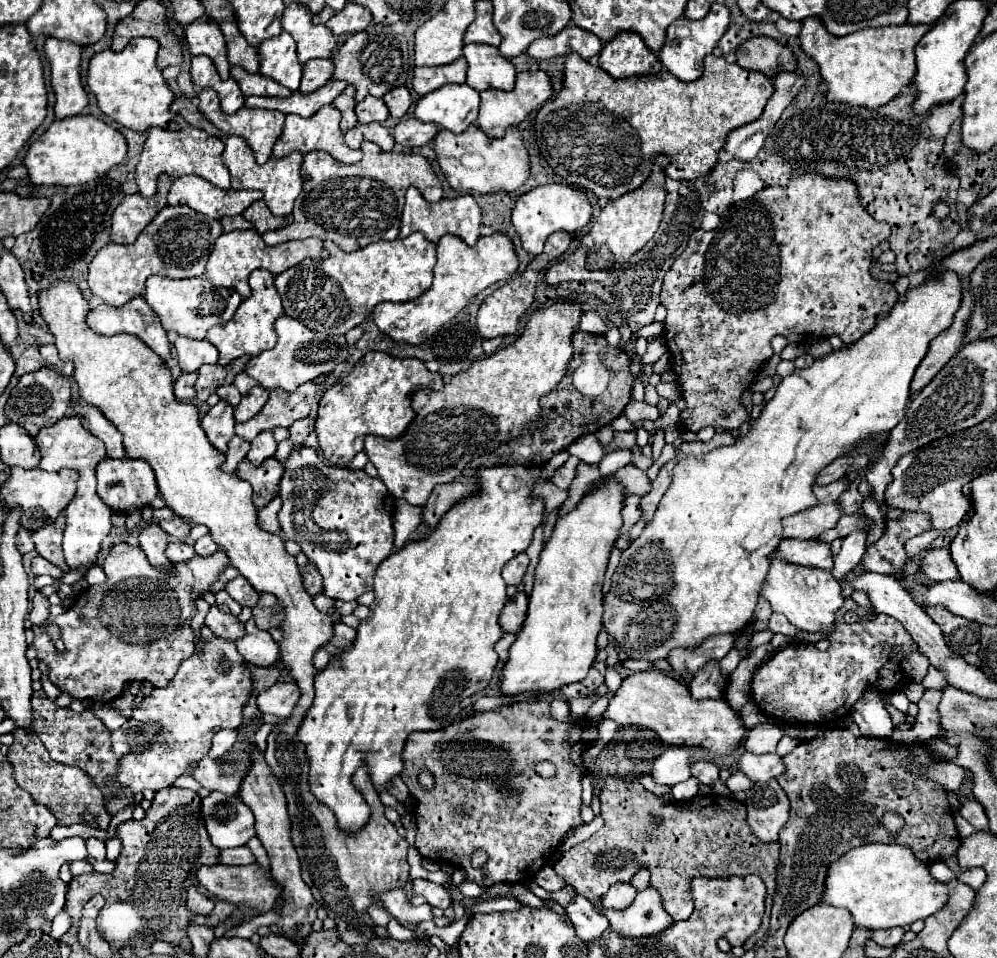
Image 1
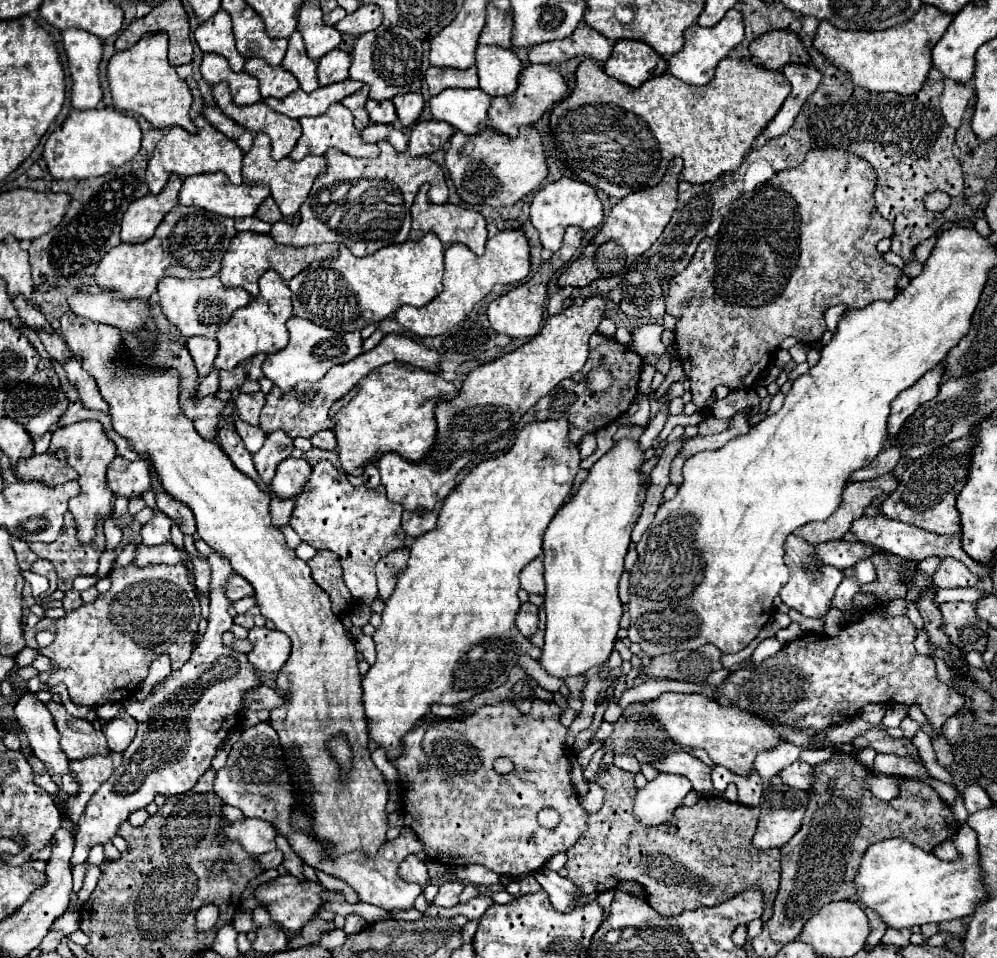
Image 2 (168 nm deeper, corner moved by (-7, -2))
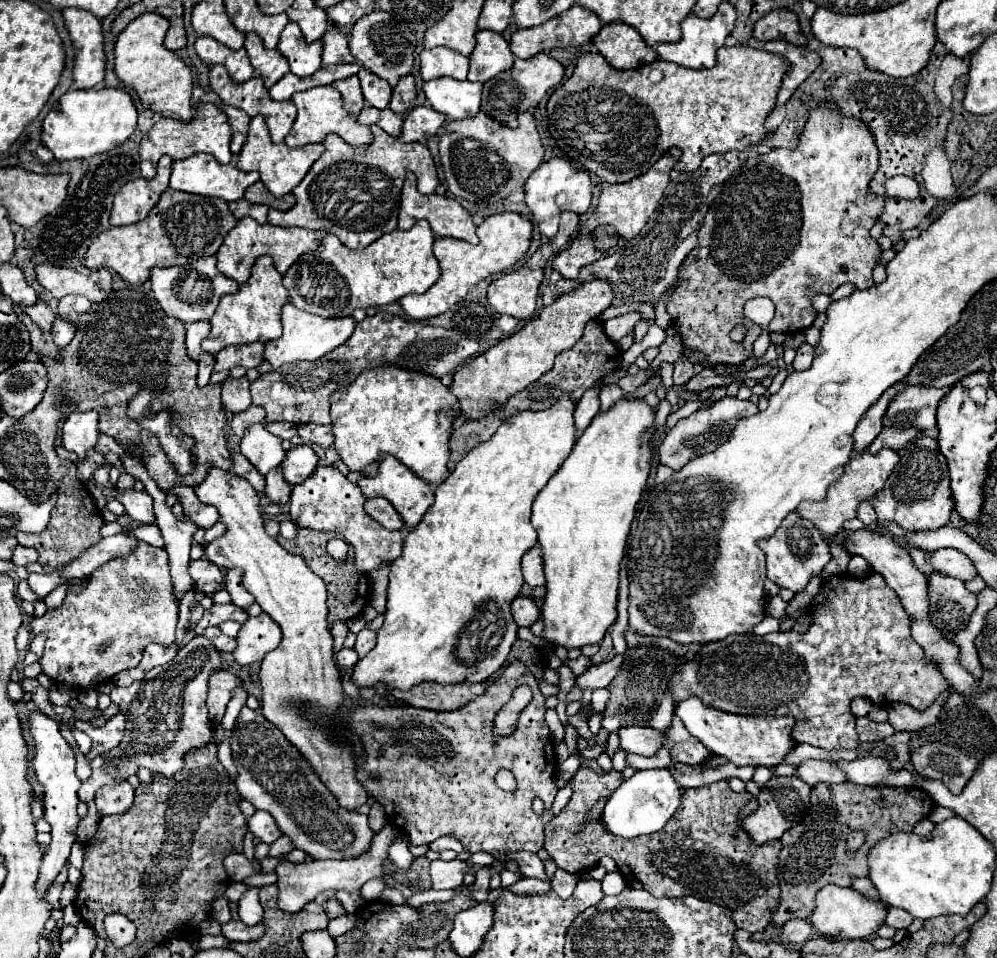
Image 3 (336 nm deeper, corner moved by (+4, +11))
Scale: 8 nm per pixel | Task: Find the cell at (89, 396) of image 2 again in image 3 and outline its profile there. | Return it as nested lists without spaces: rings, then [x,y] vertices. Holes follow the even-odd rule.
[[[57,317],[55,323],[53,323],[51,335],[53,335],[53,341],[55,341],[57,349],[65,349],[69,345],[69,341],[73,339],[73,335],[75,335],[75,325],[69,323],[67,319]]]

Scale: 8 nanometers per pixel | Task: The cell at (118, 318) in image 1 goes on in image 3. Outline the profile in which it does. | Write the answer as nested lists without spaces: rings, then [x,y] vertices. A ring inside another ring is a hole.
[[[41,265],[35,269],[37,281],[55,297],[61,299],[65,295],[83,295],[93,303],[105,301],[111,289],[111,273],[107,269],[97,269],[91,275],[81,275],[73,269]]]

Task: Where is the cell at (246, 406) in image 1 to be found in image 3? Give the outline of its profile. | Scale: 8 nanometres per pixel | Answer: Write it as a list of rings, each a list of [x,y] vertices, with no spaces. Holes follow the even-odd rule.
[[[247,377],[225,379],[221,383],[221,401],[229,413],[241,413],[241,411],[249,409],[251,407],[251,395],[249,395]]]

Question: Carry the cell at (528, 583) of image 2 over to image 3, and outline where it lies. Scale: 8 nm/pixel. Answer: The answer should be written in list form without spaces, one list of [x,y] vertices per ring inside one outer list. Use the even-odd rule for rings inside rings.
[[[533,545],[521,559],[521,571],[523,571],[523,579],[527,585],[537,587],[537,585],[545,585],[545,575],[543,575],[543,567],[541,567],[541,547]]]

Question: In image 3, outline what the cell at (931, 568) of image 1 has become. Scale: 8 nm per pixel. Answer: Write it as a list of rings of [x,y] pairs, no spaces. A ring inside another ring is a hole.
[[[937,549],[937,551],[933,551],[931,557],[929,557],[929,565],[935,573],[951,575],[951,577],[957,577],[961,581],[969,581],[977,575],[971,559],[967,559],[967,555],[963,555],[957,549]]]

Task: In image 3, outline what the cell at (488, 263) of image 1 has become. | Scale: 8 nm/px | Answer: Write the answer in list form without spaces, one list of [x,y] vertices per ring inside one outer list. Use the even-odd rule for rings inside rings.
[[[499,213],[499,215],[487,217],[485,223],[477,227],[477,233],[479,233],[479,245],[471,245],[453,237],[435,239],[433,253],[441,265],[441,279],[423,295],[405,295],[399,299],[401,309],[411,319],[423,321],[445,313],[451,305],[461,301],[473,285],[477,285],[489,275],[503,273],[509,267],[513,267],[529,249],[531,221],[519,213]]]

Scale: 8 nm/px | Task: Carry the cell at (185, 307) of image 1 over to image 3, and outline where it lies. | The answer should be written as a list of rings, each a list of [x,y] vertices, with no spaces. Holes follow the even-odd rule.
[[[201,257],[189,265],[173,265],[169,269],[151,269],[151,289],[157,303],[169,317],[181,319],[183,323],[209,321],[219,305],[219,299],[229,293],[237,293],[239,285],[217,271],[215,257]]]

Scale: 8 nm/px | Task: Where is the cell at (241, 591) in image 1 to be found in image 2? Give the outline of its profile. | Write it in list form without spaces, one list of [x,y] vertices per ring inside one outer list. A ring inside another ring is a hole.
[[[230,576],[228,578],[228,584],[224,584],[224,596],[230,600],[230,602],[236,602],[244,596],[252,596],[254,590],[250,588],[250,584],[242,578],[242,576]]]

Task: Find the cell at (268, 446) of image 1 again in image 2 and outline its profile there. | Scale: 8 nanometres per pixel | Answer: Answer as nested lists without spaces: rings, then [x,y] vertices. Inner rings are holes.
[[[276,430],[272,434],[266,436],[266,442],[264,446],[252,454],[252,460],[254,460],[254,466],[260,474],[260,478],[264,480],[266,486],[270,486],[272,478],[274,478],[274,472],[276,472],[276,466],[286,460],[290,456],[290,452],[294,450],[292,446],[292,438],[288,438],[284,432]]]

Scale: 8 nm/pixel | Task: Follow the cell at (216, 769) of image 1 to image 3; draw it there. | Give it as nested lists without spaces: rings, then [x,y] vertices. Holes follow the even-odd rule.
[[[249,707],[241,709],[237,723],[241,725],[233,729],[231,753],[237,767],[233,783],[241,799],[249,801],[255,809],[269,811],[281,833],[313,859],[355,859],[369,851],[375,837],[369,827],[369,817],[341,811],[333,795],[329,795],[325,785],[315,777],[309,763],[303,761],[301,753],[273,723]]]

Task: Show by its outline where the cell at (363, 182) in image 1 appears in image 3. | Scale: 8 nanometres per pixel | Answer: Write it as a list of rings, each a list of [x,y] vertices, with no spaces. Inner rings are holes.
[[[371,127],[373,143],[353,147],[335,133],[327,135],[325,153],[313,163],[303,181],[293,189],[297,199],[289,211],[269,209],[269,223],[279,227],[323,229],[339,237],[349,249],[363,249],[385,233],[397,229],[399,197],[407,169],[417,175],[421,193],[433,193],[437,187],[437,169],[433,157],[423,143],[403,143],[387,135],[381,127]]]

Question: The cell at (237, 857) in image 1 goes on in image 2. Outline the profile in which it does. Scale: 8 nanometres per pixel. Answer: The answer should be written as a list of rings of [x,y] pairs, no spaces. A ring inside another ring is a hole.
[[[274,850],[274,852],[266,852],[266,854],[258,856],[258,862],[262,864],[264,870],[268,870],[268,868],[278,868],[282,864],[282,858],[284,858],[284,854],[280,850]]]

